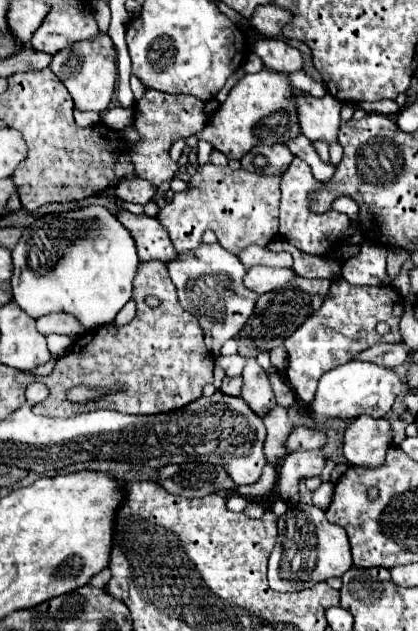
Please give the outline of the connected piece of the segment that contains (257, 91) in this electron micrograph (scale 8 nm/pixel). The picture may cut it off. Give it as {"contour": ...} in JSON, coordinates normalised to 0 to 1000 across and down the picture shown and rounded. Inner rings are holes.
{"contour":[[[629,109],[610,119],[586,119],[553,141],[538,163],[505,182],[476,220],[500,223],[543,252],[577,252],[596,236],[615,230],[687,227],[720,211],[706,144],[687,116]]]}

